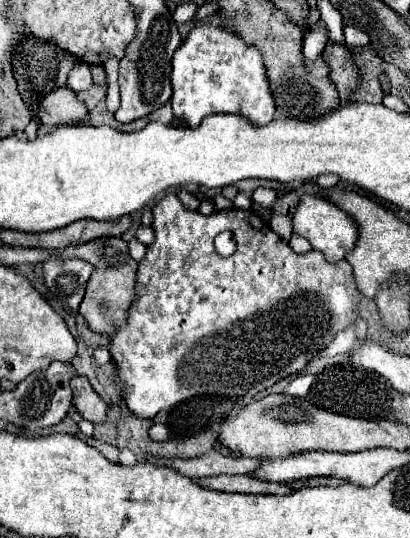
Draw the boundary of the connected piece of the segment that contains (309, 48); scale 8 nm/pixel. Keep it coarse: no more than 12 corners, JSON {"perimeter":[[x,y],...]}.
{"perimeter":[[324,30],[304,38],[302,54],[306,64],[322,54],[328,38]]}

